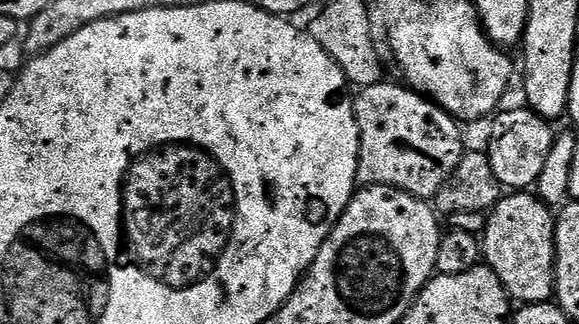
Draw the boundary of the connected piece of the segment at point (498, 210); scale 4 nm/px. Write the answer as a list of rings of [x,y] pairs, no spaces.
[[[508,193],[503,196],[497,205],[492,208],[487,216],[484,230],[482,232],[482,259],[487,266],[491,267],[502,281],[502,285],[508,290],[509,296],[513,300],[517,299],[517,304],[527,305],[530,303],[546,303],[555,296],[556,293],[556,221],[557,216],[554,214],[553,208],[545,203],[541,198],[532,193]]]

